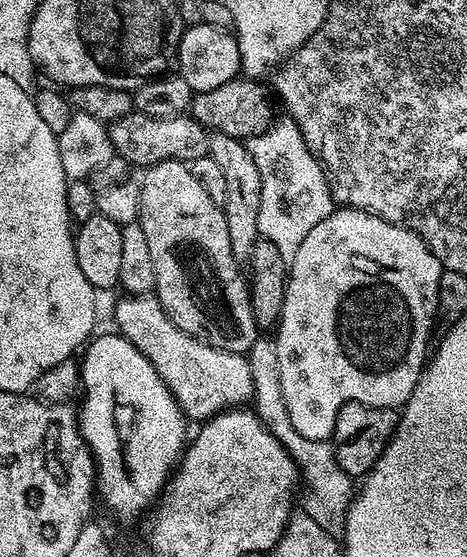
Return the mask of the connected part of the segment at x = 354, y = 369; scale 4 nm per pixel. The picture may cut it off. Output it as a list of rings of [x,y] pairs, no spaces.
[[[337,207],[329,216],[322,218],[322,222],[318,222],[318,226],[314,226],[314,230],[310,230],[310,234],[306,234],[302,246],[298,246],[298,254],[294,254],[294,258],[290,262],[282,317],[332,316],[332,325],[324,324],[321,328],[284,328],[285,326],[280,326],[274,332],[282,396],[285,398],[287,413],[290,414],[291,425],[298,430],[298,434],[302,434],[305,438],[328,440],[336,431],[338,410],[342,410],[342,406],[346,406],[350,402],[358,402],[371,408],[403,409],[410,394],[414,394],[414,386],[424,372],[425,363],[430,356],[428,339],[432,336],[432,324],[437,323],[436,307],[438,306],[438,282],[441,271],[438,258],[434,258],[434,254],[428,249],[426,242],[422,242],[422,238],[418,234],[414,234],[409,228],[386,222],[381,216],[375,216],[357,208]]]

